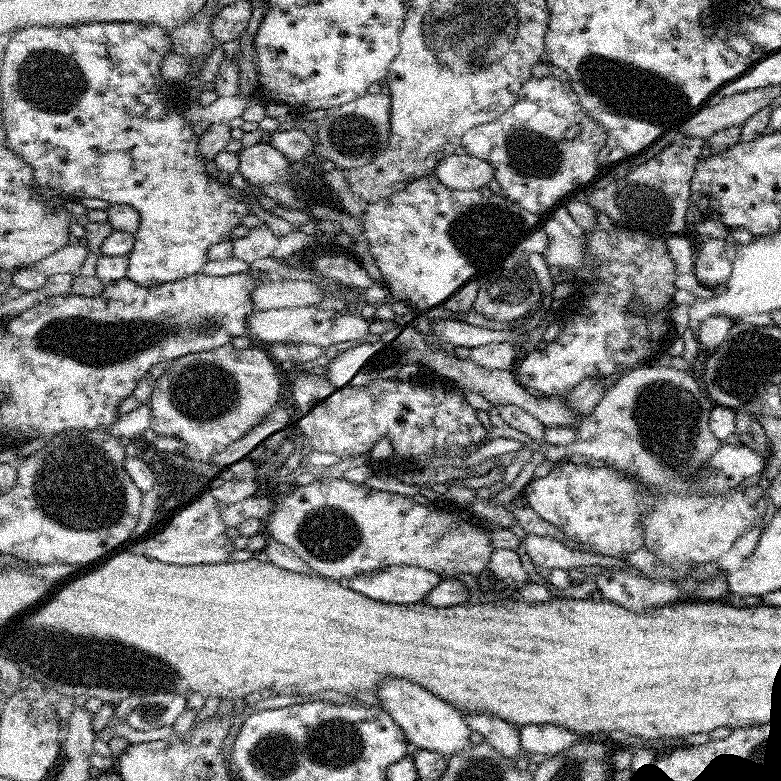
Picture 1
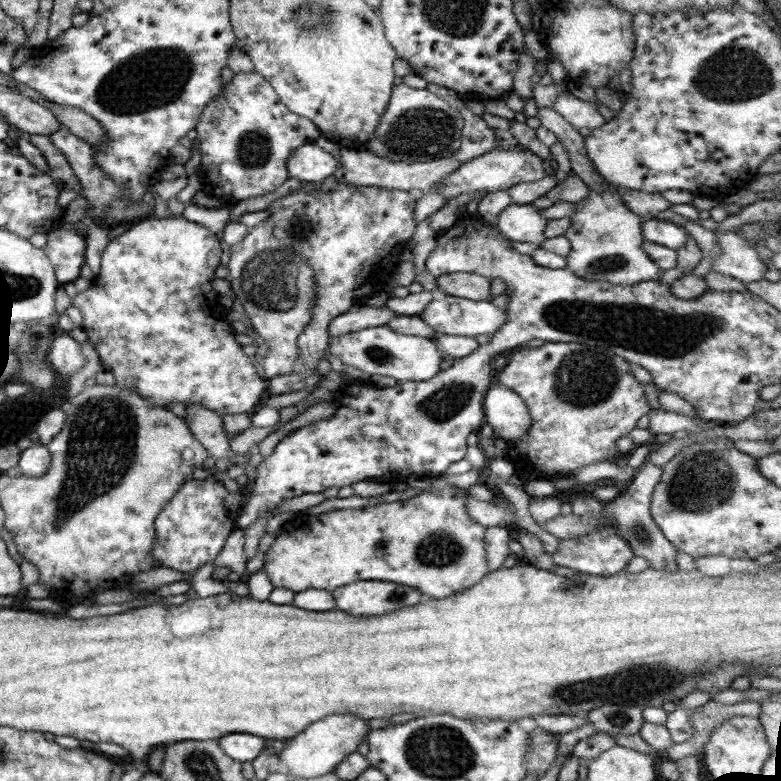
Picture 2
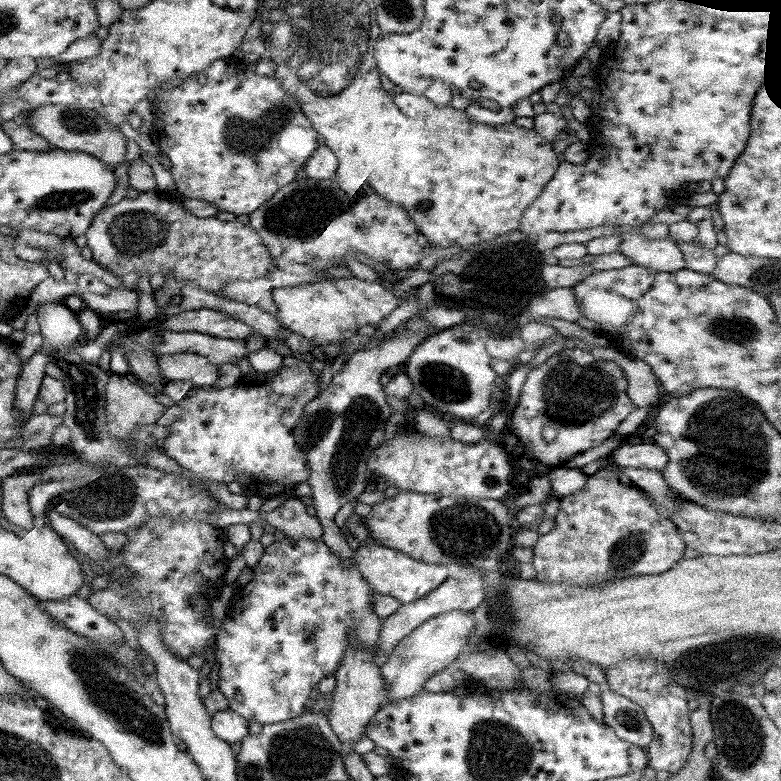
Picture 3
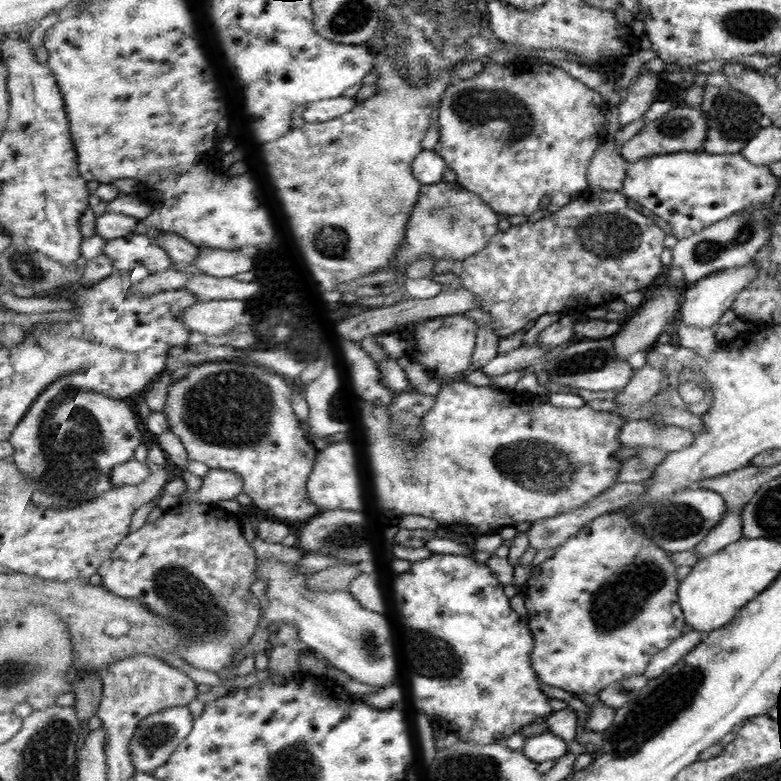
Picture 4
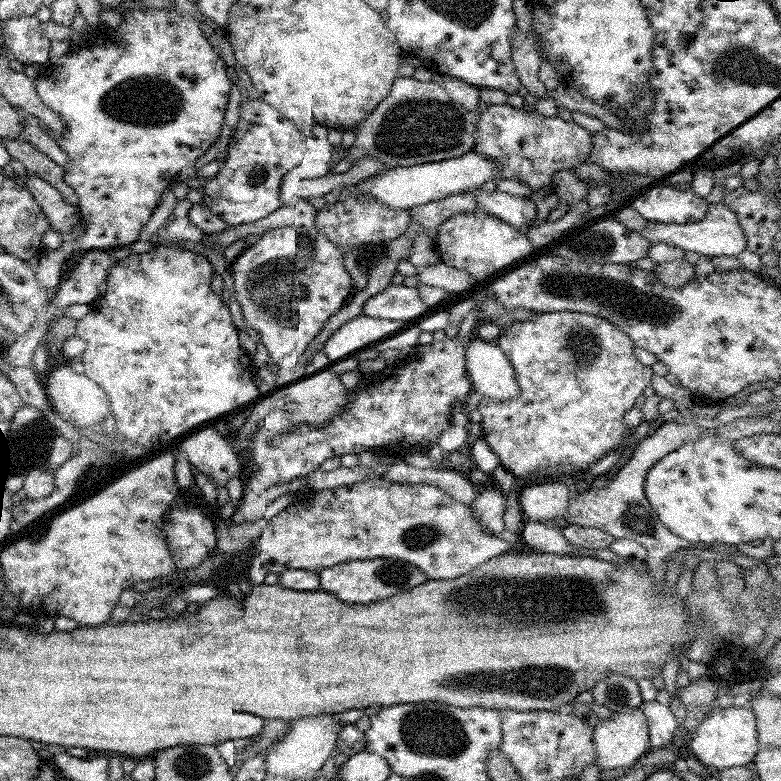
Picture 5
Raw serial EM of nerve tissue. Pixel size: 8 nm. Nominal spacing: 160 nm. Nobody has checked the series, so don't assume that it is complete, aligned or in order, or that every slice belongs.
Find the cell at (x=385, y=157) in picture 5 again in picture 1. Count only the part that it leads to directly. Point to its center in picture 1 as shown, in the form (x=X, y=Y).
(x=355, y=133)

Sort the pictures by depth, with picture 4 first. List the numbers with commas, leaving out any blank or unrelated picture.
4, 3, 1, 2, 5

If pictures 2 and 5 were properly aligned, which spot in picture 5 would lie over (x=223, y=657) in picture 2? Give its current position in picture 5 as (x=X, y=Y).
(x=218, y=665)

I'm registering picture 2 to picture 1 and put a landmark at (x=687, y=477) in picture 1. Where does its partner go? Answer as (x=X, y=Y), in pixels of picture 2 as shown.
(x=87, y=485)

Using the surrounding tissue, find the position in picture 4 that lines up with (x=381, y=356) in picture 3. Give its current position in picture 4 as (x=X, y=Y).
(x=378, y=382)

